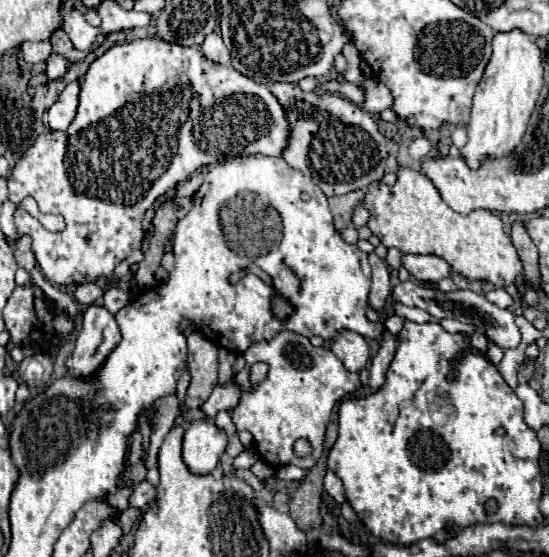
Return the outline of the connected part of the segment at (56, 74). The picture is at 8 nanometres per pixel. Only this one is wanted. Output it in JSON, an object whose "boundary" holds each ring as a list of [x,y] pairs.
{"boundary":[[[50,54],[50,58],[46,60],[46,74],[48,74],[48,80],[58,80],[60,76],[64,76],[66,72],[66,62],[60,54]]]}

